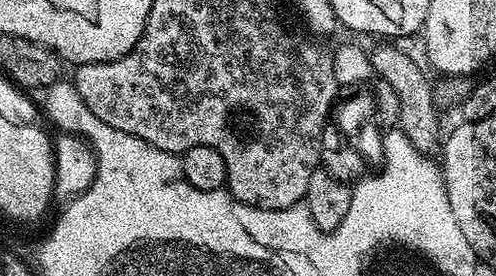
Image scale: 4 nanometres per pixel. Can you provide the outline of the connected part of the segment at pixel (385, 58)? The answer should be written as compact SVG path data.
M378 47L369 52L369 57L374 75L392 85L393 92L396 93L400 103L397 126L410 138L410 143L414 146L411 148L418 153L437 152L440 147L440 135L438 139L438 111L434 108L436 93L432 83L426 80L426 75L422 72L423 64L418 64L412 56L405 55L396 47Z

